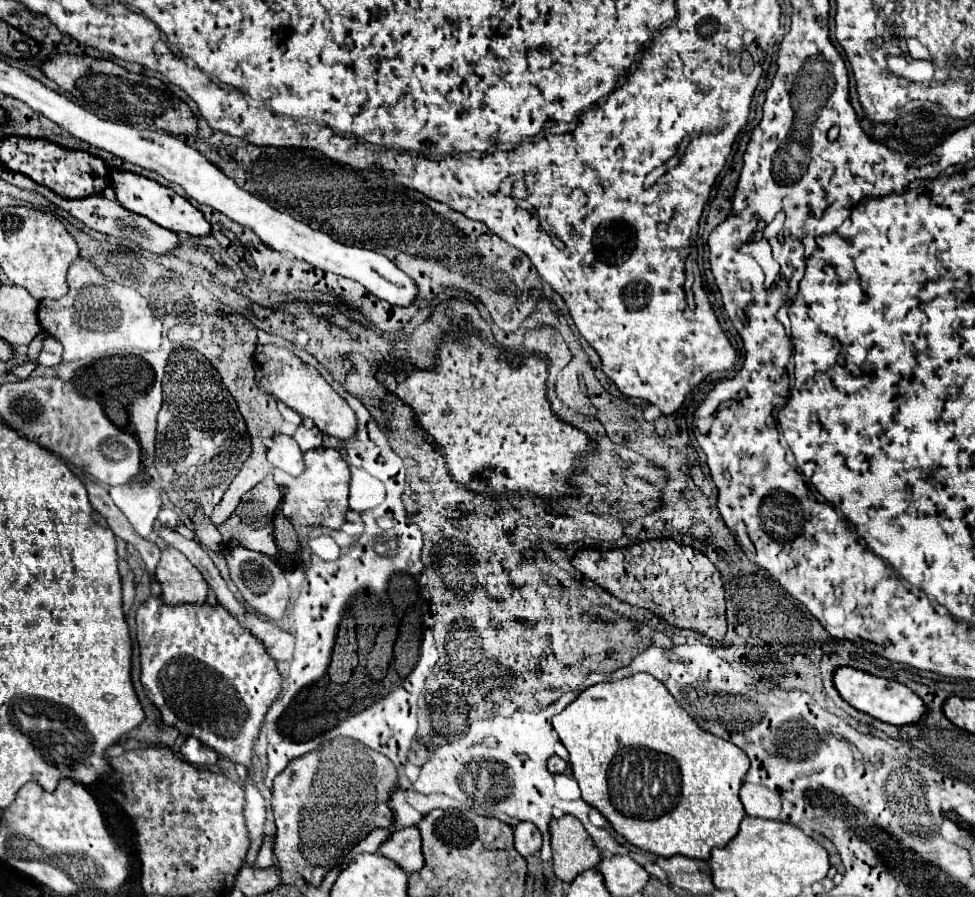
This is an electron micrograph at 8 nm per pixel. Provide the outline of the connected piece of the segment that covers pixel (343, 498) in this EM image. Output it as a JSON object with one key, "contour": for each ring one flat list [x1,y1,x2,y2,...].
{"contour":[[314,448,314,450,304,452,304,464,306,464,306,470,298,478,286,476,278,468,274,470,274,480,284,490,284,500,281,501,280,508,282,507,282,502,286,502,290,508,294,508,298,518,293,515,293,519,298,520,301,525,328,526,332,530,338,530,346,522,346,512,348,512,348,484,350,484,350,468,348,468,348,464,342,460,338,450,334,450,334,448]]}

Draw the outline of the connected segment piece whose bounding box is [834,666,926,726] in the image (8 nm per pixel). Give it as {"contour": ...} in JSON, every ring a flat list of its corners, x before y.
{"contour":[[842,666,836,668,834,672,834,686,840,692,840,696,854,706,860,712,866,712,882,722,888,724,896,724,896,726,904,726,904,724,914,724,924,716,924,704,922,700,904,684,894,682,894,680,886,680,886,678,878,678,874,674,850,668,850,666]]}

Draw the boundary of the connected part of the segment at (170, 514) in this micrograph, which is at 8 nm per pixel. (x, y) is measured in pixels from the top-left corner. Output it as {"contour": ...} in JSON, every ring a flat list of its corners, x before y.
{"contour":[[168,508,160,510,158,520,160,520,160,524,166,526,166,528,174,528,174,526,178,524,178,516,176,516,176,512,174,512,174,510,168,510]]}

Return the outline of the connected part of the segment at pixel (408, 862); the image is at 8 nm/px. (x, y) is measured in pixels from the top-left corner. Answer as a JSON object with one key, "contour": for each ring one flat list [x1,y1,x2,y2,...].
{"contour":[[414,826,392,832,390,838,380,846,378,852,382,856,394,860,408,874,412,874,424,866,422,846,420,846,420,830]]}

